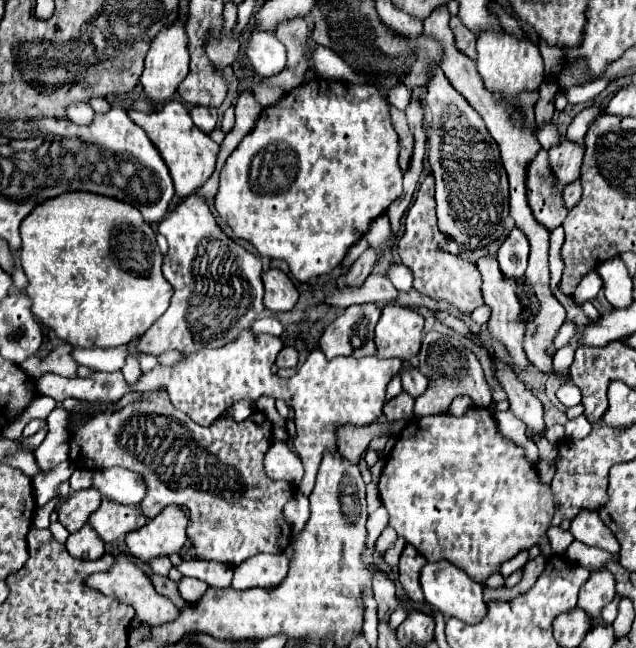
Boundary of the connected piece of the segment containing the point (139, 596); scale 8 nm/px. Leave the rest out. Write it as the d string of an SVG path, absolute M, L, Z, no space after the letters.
M116 556L116 564L114 568L110 568L108 572L100 572L100 574L92 574L88 578L88 586L92 588L98 588L102 594L118 600L118 602L124 602L124 604L130 604L134 606L136 610L136 618L140 618L144 624L148 624L150 628L152 626L162 626L162 624L168 624L172 622L174 618L180 616L180 610L174 606L174 602L162 594L158 594L150 582L150 578L140 570L136 568L126 556Z

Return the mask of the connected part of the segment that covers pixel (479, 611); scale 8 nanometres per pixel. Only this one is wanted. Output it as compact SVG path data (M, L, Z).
M440 560L440 562L426 564L424 570L420 572L420 584L424 590L426 602L430 606L434 606L436 610L440 610L446 618L454 616L462 622L476 624L486 614L486 602L482 596L482 586L478 582L474 582L472 578L468 578L468 574L464 574L458 566L452 566L452 562Z

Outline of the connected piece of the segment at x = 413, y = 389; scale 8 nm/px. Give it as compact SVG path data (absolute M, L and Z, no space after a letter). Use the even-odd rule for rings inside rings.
M418 368L408 370L408 372L402 374L402 388L404 388L404 392L408 392L412 398L418 398L420 394L424 394L426 386L428 386L428 380L424 378L424 374L420 374Z

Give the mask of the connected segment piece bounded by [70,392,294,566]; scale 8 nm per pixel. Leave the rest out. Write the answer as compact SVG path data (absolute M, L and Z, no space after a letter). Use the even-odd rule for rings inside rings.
M150 392L148 400L136 400L122 410L92 416L84 428L72 434L70 460L78 468L86 470L122 466L142 474L146 482L146 496L140 502L140 510L146 518L154 518L170 504L188 508L192 518L192 524L188 526L188 538L194 546L196 558L236 566L246 558L262 552L280 554L292 542L292 528L286 522L282 508L292 500L294 486L290 482L270 480L262 468L262 458L270 446L270 426L272 422L266 418L266 414L254 410L244 422L236 422L234 418L220 418L212 426L202 428L184 412L176 410L166 394ZM200 450L212 454L218 460L200 460Z

